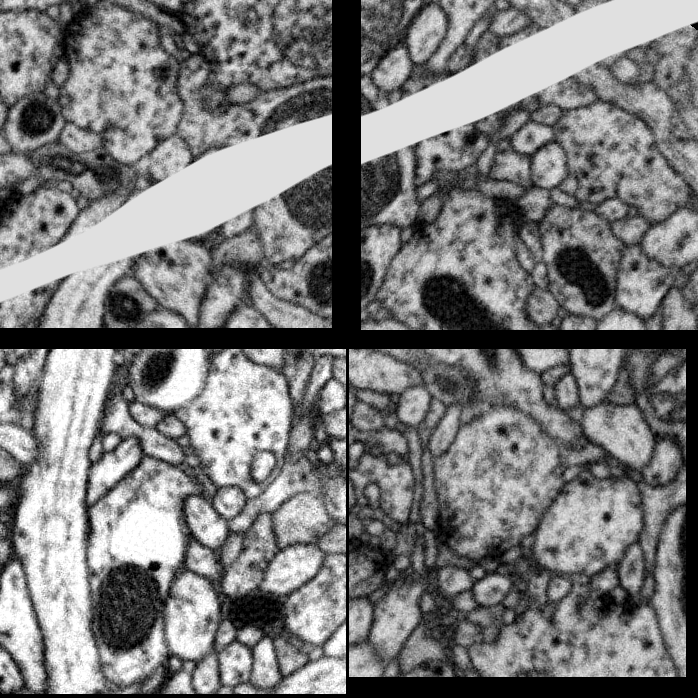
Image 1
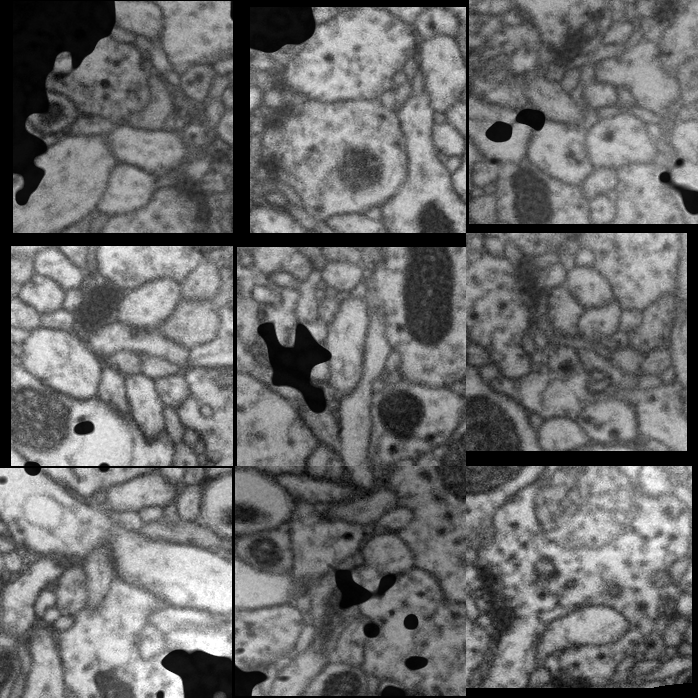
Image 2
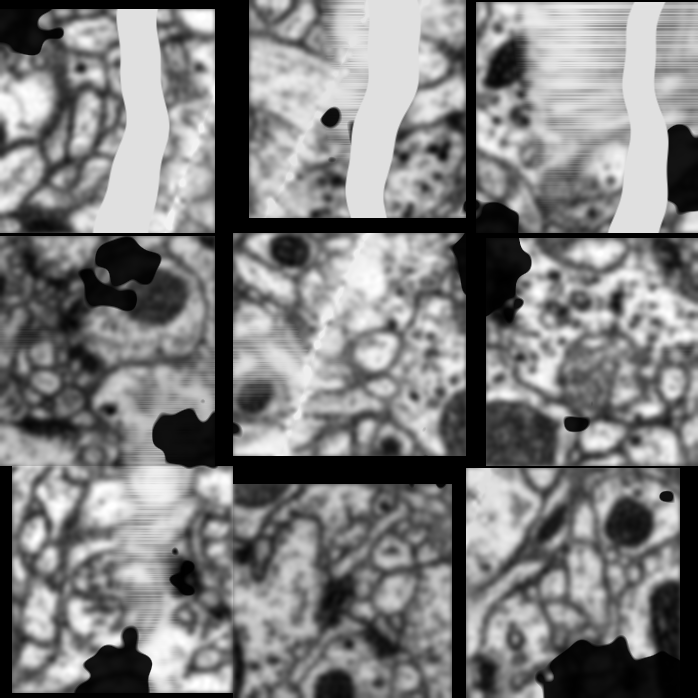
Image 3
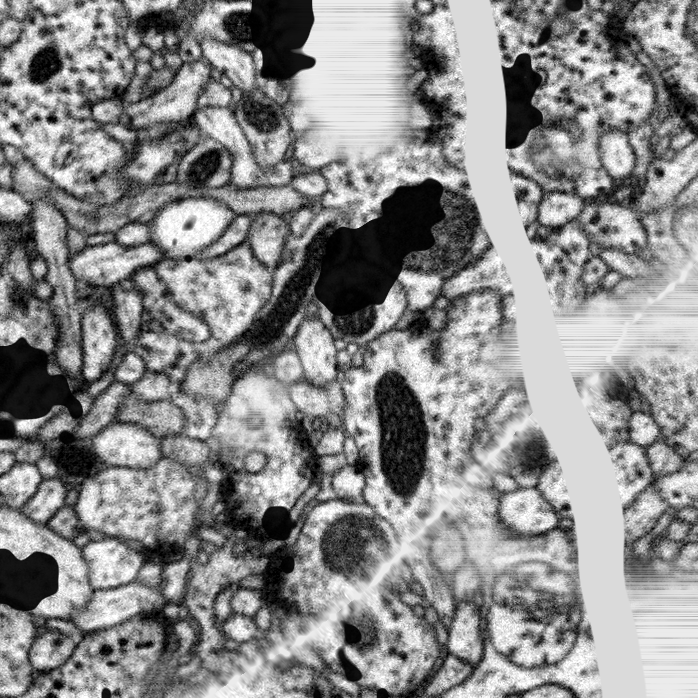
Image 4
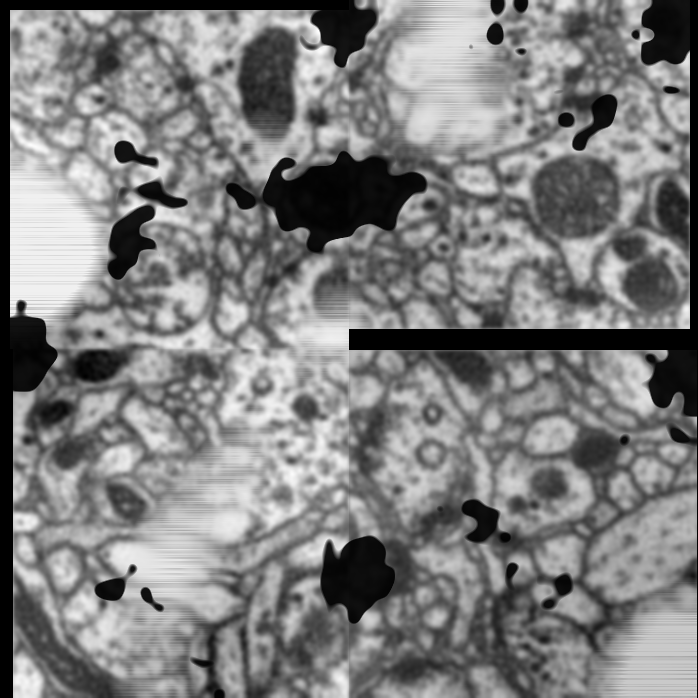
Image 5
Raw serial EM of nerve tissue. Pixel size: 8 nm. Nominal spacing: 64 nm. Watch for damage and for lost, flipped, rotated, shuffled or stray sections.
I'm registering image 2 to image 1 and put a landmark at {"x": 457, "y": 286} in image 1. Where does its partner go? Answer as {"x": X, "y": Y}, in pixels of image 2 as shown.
{"x": 447, "y": 314}

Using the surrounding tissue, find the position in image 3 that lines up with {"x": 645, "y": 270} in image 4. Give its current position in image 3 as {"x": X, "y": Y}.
{"x": 432, "y": 506}

